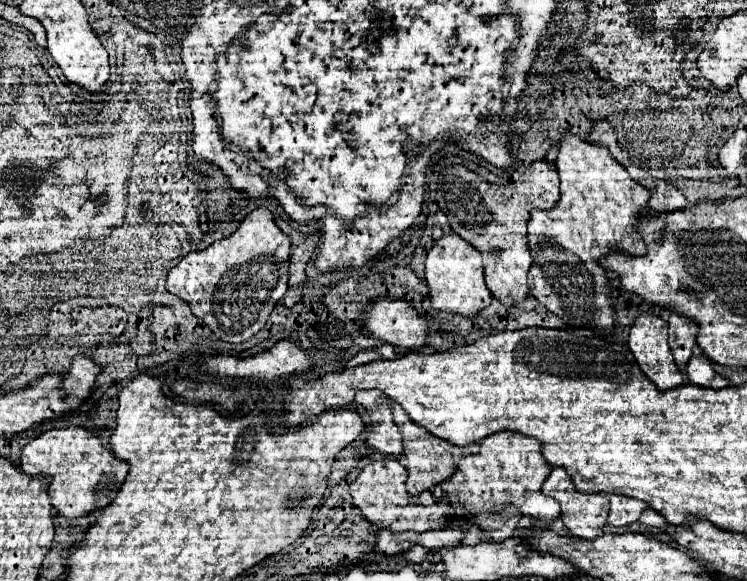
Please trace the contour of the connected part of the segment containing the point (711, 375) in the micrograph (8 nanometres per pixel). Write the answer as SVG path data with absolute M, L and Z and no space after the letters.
M697 355L689 359L687 377L689 377L689 383L699 385L699 387L709 387L709 389L729 387L729 381L713 371L713 365L705 355Z

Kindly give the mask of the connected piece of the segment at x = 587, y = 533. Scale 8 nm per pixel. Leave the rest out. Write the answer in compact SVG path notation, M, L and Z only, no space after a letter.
M561 467L551 471L541 491L561 503L561 521L577 539L595 539L607 523L609 497L599 493L579 493Z

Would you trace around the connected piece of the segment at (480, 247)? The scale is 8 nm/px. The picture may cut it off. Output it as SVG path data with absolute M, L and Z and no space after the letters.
M537 161L529 167L523 181L501 187L485 183L477 173L471 173L465 167L451 167L439 179L439 209L447 215L451 229L483 255L485 281L491 295L509 307L527 299L527 273L533 265L533 257L527 245L527 221L531 209L553 209L553 205L557 205L559 177L555 167L545 161Z

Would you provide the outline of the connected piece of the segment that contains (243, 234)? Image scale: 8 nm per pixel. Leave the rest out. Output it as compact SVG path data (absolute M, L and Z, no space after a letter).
M255 209L239 229L211 247L187 253L167 273L167 291L181 297L221 341L243 343L263 329L269 313L287 291L291 239L279 231L269 209Z

